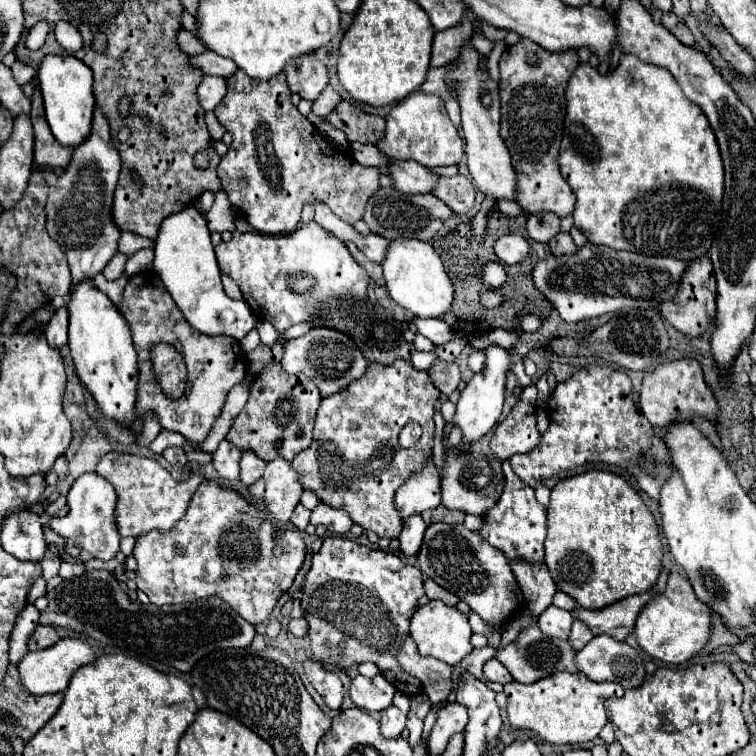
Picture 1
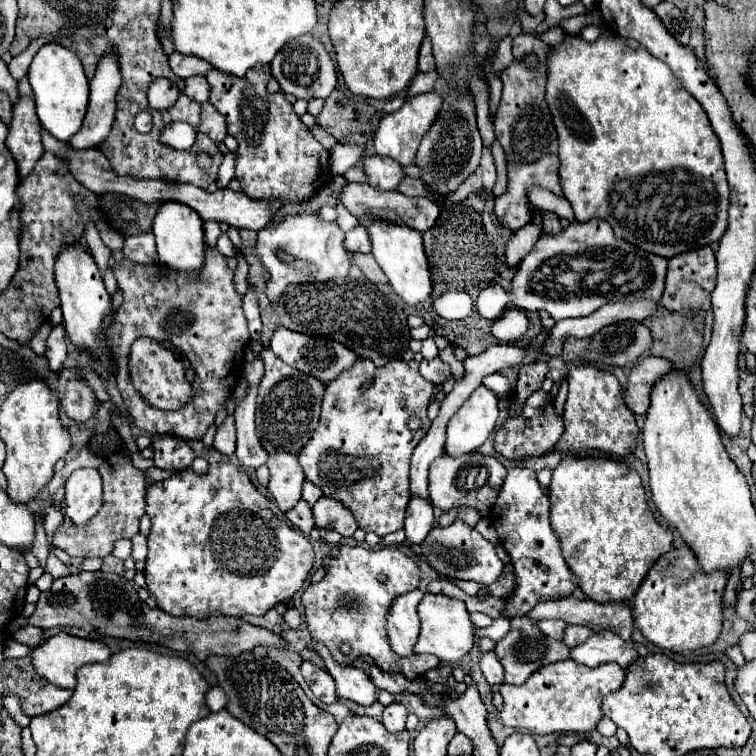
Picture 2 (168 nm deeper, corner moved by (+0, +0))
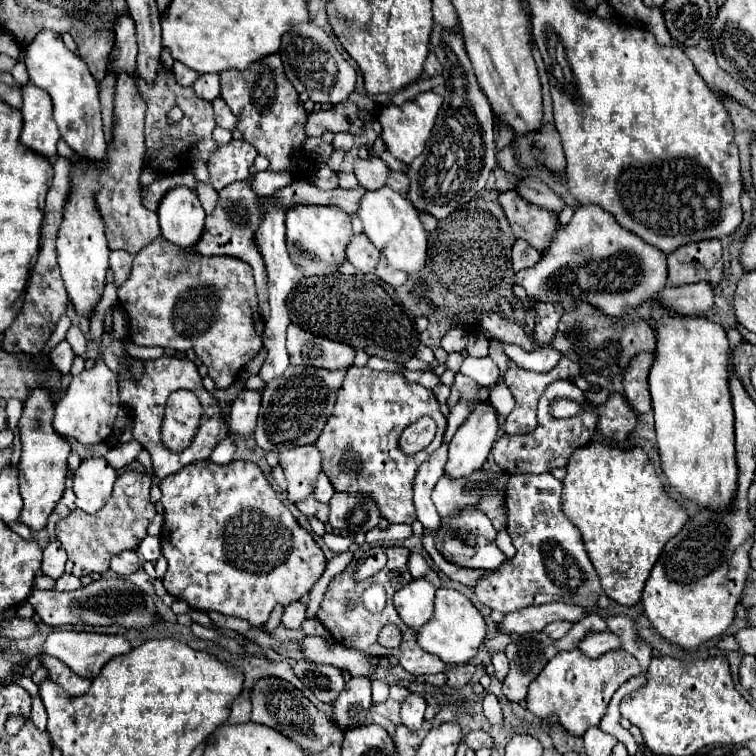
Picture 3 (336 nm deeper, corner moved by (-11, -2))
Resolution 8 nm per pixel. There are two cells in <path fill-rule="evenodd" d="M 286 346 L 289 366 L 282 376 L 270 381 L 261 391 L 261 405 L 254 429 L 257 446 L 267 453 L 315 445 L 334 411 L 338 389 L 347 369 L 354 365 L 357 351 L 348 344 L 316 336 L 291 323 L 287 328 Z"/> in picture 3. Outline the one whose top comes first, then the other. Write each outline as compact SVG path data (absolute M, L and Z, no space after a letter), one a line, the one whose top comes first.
M295 324L287 328L289 365L312 366L330 371L347 371L354 365L357 349L308 333Z
M289 365L282 376L270 381L261 391L261 405L253 435L257 446L267 453L282 453L298 446L315 445L334 411L337 392L345 374L346 371L341 370Z

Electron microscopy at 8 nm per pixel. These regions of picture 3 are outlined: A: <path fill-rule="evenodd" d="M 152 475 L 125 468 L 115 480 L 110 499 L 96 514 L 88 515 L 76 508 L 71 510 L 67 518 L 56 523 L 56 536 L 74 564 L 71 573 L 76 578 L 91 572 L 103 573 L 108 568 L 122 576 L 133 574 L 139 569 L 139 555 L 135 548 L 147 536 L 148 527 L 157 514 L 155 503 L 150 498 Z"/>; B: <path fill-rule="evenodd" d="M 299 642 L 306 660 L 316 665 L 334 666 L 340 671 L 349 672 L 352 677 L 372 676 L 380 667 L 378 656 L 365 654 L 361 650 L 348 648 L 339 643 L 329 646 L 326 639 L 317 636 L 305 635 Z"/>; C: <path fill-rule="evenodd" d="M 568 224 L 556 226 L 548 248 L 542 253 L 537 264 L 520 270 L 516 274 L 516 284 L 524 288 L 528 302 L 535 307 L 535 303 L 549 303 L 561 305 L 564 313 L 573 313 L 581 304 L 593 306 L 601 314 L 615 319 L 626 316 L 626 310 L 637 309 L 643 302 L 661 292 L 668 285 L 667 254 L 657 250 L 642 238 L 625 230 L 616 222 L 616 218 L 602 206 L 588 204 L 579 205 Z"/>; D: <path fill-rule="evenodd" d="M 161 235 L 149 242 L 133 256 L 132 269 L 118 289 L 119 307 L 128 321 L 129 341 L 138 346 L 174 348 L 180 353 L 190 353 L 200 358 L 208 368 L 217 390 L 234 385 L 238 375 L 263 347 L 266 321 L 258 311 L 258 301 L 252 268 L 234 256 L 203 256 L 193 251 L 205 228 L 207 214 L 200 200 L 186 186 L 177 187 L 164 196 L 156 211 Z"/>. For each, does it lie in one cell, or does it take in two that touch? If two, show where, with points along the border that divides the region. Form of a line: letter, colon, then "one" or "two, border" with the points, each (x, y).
A: two, border (134, 550), (129, 549), (117, 553), (109, 561), (109, 567)
B: one
C: one
D: two, border (160, 235), (170, 243), (184, 250), (192, 251)

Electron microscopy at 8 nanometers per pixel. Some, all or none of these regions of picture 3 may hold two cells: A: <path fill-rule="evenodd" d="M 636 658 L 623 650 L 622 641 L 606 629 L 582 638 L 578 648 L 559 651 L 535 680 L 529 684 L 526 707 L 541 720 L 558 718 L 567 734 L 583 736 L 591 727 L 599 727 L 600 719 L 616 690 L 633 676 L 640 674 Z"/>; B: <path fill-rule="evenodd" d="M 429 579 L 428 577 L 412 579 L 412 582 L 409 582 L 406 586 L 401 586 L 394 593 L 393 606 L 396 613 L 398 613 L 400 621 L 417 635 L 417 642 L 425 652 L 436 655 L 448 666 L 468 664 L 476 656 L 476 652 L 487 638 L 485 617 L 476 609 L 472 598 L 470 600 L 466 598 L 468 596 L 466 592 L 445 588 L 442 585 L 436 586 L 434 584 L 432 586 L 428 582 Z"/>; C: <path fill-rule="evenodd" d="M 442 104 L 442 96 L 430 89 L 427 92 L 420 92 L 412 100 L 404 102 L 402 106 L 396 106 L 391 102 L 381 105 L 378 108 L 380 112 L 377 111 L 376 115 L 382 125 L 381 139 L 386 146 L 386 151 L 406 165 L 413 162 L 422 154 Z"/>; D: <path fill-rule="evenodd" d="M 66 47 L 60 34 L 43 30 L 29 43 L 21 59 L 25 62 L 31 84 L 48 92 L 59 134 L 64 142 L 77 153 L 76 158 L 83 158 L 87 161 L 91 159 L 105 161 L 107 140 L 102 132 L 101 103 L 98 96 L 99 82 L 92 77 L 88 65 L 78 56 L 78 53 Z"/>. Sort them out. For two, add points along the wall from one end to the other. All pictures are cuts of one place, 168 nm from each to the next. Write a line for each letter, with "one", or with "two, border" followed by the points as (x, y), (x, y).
A: two, border (578, 647), (582, 652), (593, 658), (600, 657), (611, 649), (622, 649)
B: two, border (437, 586), (434, 592), (433, 614), (419, 629), (418, 635)
C: one
D: one

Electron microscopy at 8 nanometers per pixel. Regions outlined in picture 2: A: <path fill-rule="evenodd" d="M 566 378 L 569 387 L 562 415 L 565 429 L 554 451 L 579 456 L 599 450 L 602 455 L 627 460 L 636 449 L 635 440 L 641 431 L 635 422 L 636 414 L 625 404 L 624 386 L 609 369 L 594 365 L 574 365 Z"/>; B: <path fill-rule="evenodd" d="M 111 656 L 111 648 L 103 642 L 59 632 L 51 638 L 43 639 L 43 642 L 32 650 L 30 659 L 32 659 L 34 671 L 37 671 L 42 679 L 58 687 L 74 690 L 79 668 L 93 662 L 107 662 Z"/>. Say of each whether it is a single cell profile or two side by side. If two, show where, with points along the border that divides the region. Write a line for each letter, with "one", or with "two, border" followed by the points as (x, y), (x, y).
A: one
B: one

